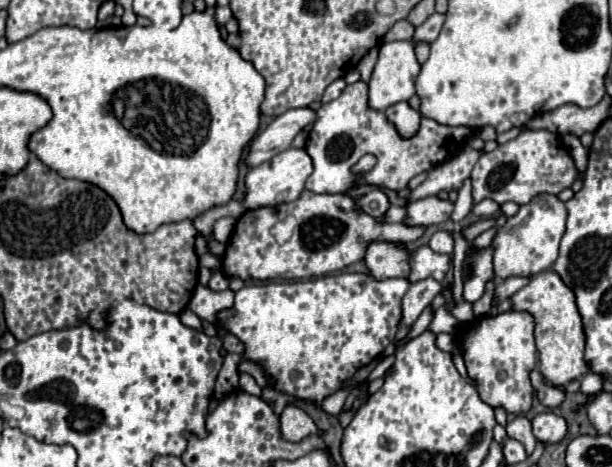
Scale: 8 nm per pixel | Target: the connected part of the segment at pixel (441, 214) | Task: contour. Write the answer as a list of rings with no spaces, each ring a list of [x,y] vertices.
[[[424,198],[422,202],[412,202],[406,210],[402,224],[406,226],[436,226],[450,218],[452,204],[440,198]]]

